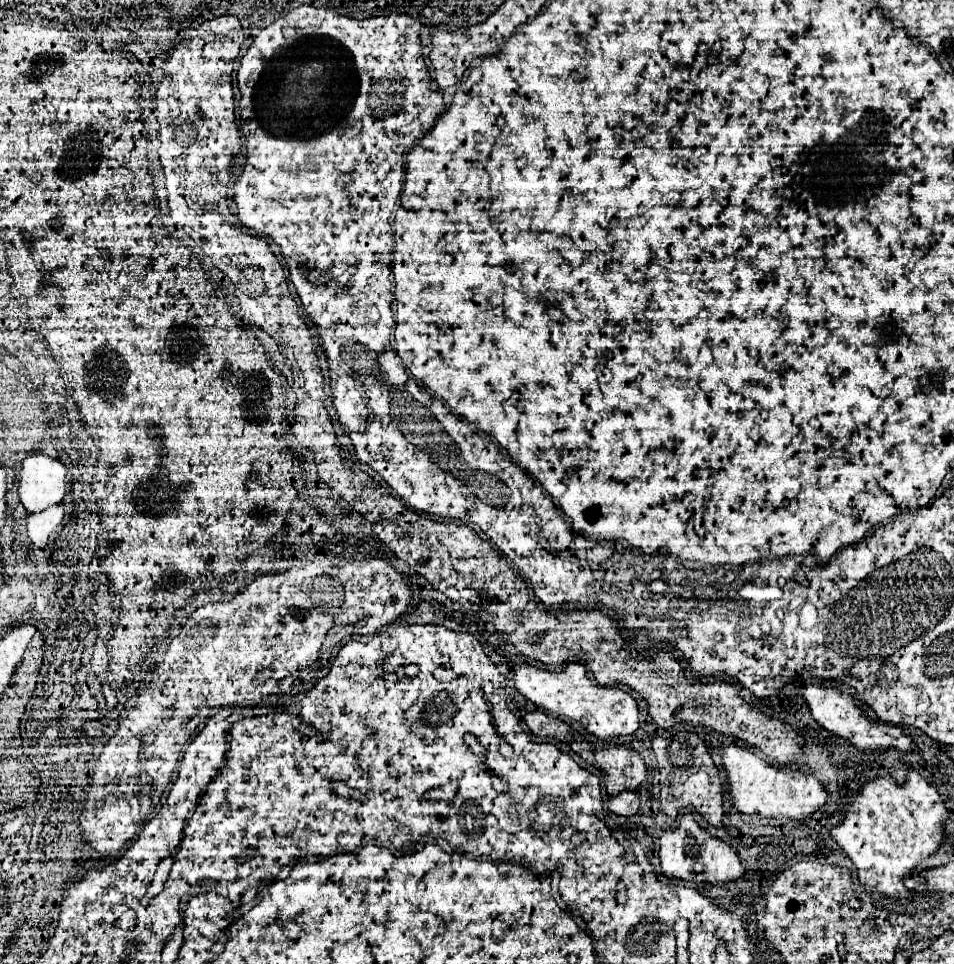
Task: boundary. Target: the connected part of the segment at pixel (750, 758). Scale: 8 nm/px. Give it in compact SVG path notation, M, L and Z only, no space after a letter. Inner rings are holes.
M736 744L728 746L722 754L724 770L730 784L730 802L736 812L748 816L776 818L776 820L808 820L826 802L824 786L802 770L780 770L762 762L748 748Z

